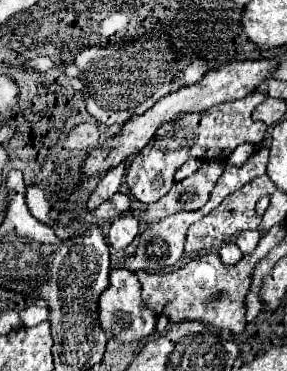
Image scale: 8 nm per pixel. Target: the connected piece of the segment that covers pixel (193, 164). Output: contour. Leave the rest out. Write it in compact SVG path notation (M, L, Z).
M189 159L182 167L176 172L174 176L174 182L181 181L186 177L195 173L201 166L203 161L199 159Z

